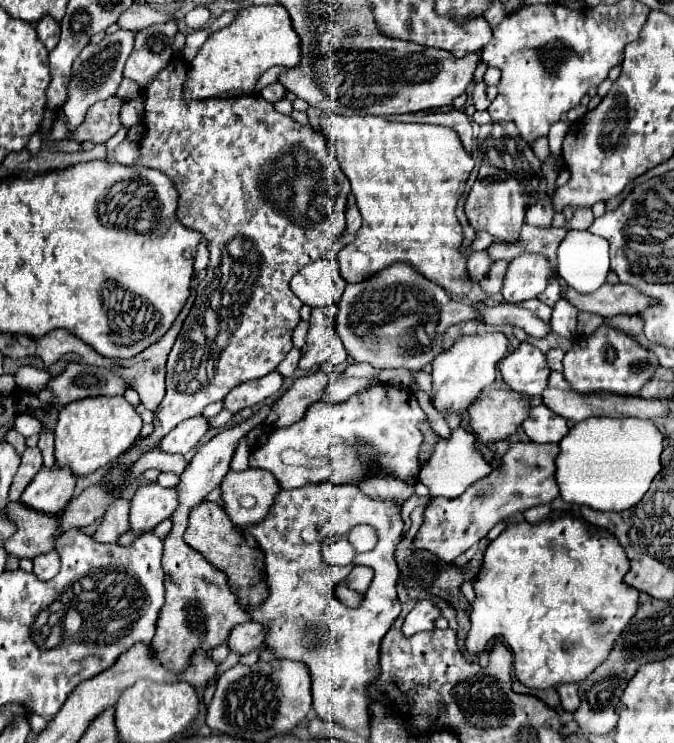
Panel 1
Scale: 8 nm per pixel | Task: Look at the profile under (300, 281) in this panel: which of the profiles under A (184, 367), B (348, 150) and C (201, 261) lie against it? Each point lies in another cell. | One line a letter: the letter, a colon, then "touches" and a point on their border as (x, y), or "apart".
A: touches (295, 274)
B: touches (339, 271)
C: apart

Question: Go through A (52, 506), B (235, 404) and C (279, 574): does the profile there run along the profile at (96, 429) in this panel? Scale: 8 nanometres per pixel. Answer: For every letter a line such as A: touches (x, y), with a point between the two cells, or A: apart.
A: touches (66, 468)
B: apart
C: apart

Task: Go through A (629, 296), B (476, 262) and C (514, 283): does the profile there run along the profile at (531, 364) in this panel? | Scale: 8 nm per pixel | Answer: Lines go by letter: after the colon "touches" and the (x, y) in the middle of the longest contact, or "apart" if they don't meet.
A: apart
B: apart
C: apart

